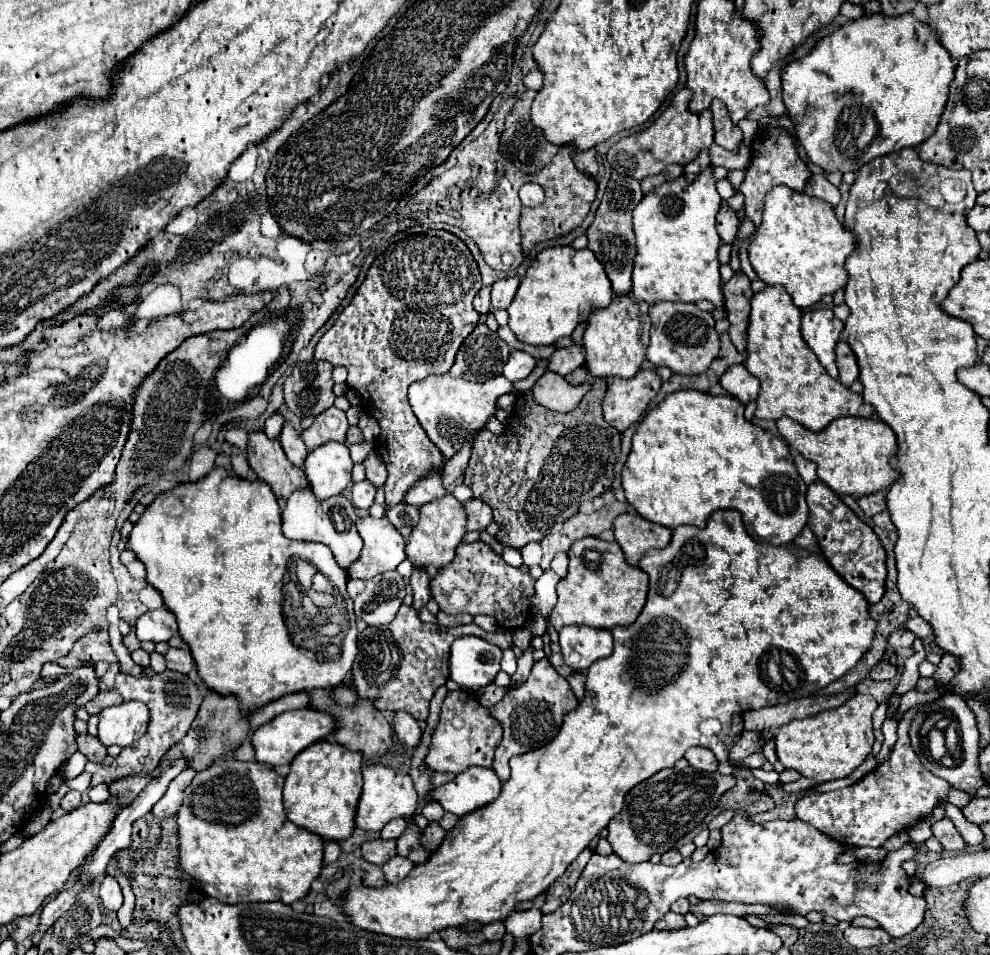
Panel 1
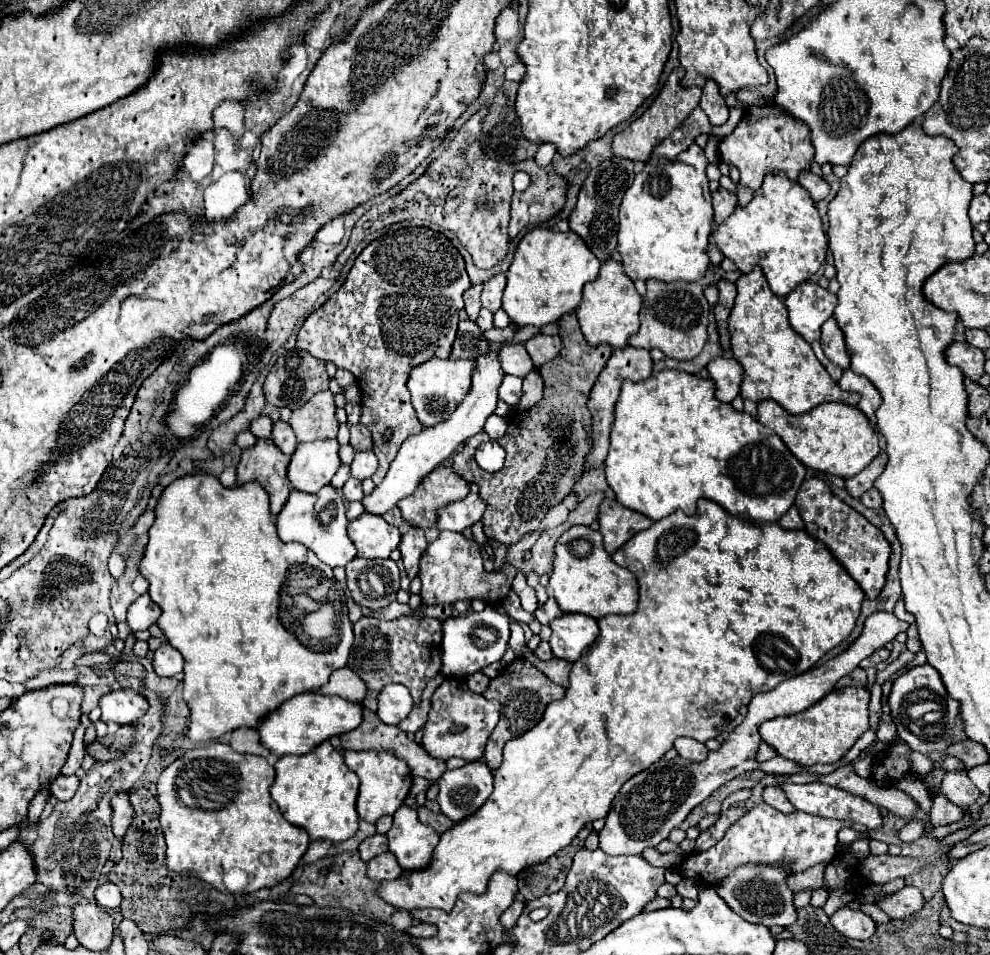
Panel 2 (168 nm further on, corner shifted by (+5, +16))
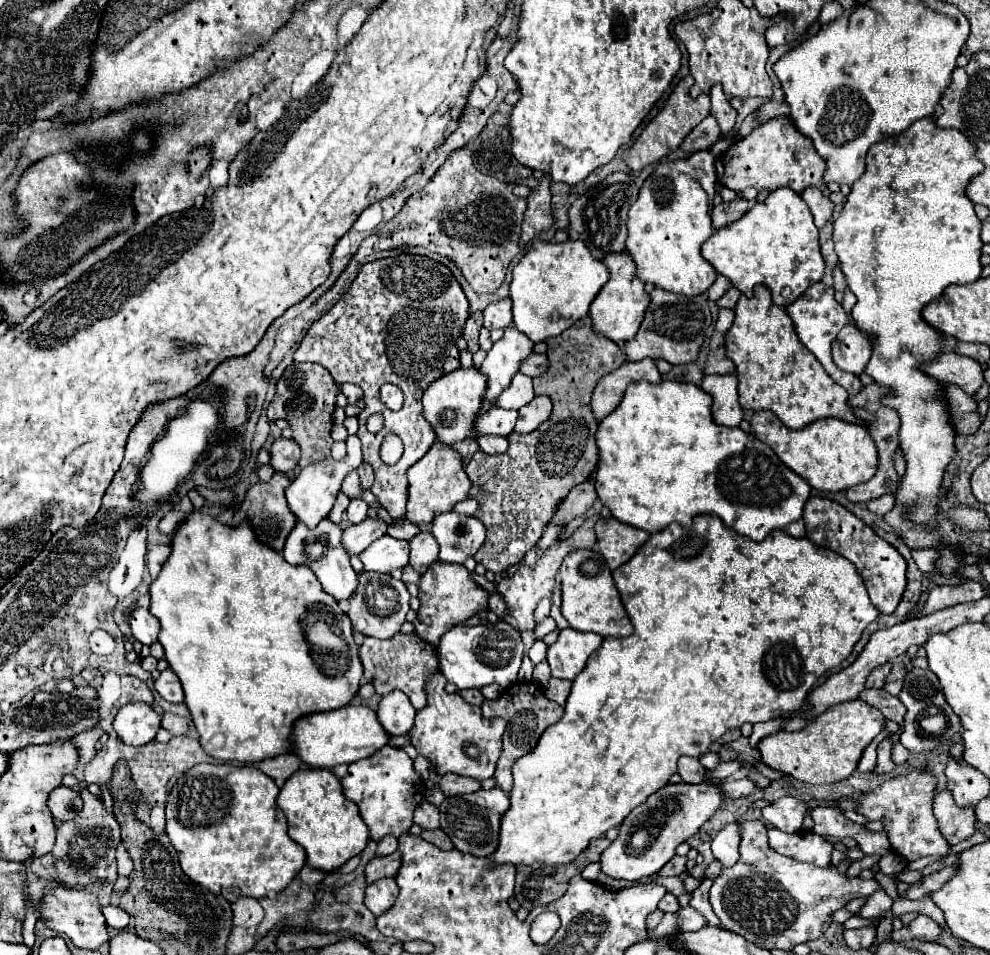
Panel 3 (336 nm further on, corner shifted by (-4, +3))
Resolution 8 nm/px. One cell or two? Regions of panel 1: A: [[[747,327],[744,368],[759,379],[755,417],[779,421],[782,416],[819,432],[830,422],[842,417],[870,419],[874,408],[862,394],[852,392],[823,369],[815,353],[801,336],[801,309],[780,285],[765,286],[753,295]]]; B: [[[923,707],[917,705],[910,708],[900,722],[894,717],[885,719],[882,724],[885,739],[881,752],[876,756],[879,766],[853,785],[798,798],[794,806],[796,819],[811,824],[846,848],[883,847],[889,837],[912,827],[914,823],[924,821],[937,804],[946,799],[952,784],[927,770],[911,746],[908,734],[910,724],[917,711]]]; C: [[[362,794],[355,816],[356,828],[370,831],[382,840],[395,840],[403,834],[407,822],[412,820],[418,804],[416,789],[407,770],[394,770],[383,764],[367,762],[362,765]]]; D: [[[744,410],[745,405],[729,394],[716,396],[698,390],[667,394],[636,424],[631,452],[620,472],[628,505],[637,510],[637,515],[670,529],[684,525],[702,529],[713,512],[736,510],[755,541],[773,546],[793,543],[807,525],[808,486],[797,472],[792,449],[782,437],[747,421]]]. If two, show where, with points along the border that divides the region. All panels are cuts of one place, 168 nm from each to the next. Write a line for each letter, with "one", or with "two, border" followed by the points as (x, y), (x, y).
A: one
B: two, border (898, 722), (896, 740), (889, 754), (879, 765)
C: two, border (412, 817), (396, 817), (391, 819), (378, 834)
D: one

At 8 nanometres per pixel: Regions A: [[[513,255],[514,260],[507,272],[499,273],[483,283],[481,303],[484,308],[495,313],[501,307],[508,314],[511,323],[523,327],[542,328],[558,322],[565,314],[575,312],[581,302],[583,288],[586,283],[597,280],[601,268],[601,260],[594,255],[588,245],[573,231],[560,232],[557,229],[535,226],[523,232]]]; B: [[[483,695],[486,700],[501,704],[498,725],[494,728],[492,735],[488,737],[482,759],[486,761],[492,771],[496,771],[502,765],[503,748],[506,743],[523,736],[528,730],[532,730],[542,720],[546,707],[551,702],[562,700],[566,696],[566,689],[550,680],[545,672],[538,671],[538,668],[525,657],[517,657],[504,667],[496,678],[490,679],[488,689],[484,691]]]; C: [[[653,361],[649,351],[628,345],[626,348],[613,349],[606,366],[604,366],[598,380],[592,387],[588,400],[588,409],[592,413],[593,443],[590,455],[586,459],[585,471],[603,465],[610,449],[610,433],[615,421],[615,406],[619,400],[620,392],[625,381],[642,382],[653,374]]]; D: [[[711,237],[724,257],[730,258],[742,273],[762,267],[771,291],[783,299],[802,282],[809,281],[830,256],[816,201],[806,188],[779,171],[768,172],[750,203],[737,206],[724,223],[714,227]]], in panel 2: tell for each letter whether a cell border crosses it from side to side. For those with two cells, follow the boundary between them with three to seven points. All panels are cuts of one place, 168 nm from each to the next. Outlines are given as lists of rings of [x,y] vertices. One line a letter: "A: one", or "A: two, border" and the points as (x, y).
A: two, border (505, 272), (506, 282), (502, 293), (501, 306)
B: one
C: one
D: one

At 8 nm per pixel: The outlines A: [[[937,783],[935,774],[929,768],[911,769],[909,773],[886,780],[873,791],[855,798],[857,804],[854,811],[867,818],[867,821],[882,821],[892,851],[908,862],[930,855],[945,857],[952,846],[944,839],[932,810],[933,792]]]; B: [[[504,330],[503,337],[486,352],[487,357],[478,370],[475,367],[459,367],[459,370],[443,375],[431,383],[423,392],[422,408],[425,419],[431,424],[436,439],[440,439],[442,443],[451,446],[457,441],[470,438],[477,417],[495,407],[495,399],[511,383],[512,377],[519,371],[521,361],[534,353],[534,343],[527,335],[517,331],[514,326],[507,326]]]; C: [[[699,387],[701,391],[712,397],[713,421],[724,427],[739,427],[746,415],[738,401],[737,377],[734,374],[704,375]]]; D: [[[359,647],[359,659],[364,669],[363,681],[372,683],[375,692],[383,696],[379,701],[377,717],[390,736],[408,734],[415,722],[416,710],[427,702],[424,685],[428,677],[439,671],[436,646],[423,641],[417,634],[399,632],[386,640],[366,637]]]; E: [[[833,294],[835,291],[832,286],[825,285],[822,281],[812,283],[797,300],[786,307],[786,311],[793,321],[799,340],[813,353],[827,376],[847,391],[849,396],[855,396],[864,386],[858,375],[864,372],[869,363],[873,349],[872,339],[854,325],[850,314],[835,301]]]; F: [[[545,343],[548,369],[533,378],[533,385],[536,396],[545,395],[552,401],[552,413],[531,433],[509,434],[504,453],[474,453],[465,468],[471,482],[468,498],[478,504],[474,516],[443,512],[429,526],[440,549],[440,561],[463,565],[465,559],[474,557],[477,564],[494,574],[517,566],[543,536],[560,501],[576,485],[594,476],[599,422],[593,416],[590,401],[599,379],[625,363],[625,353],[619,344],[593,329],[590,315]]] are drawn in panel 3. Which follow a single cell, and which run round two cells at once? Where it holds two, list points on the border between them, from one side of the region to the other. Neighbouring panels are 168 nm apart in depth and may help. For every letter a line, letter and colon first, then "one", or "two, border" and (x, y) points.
A: one
B: two, border (477, 370), (486, 377), (487, 382), (479, 411), (480, 414)
C: one
D: two, border (383, 696), (387, 692), (397, 689), (408, 698), (416, 709)
E: two, border (852, 323), (848, 323), (832, 340), (831, 358), (836, 366), (857, 376)
F: two, border (474, 515), (485, 529), (484, 541), (474, 553), (474, 556)

